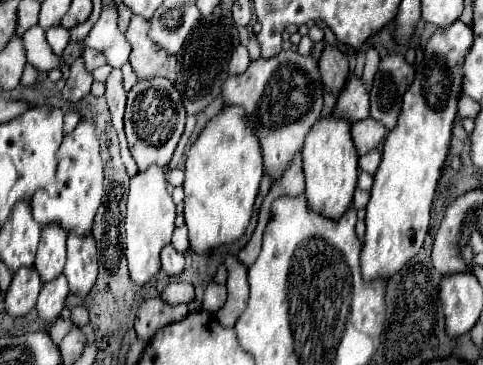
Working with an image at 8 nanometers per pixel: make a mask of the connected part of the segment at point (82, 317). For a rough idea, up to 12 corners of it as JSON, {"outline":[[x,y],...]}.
{"outline":[[83,306],[71,310],[71,322],[83,328],[89,322],[89,314]]}

